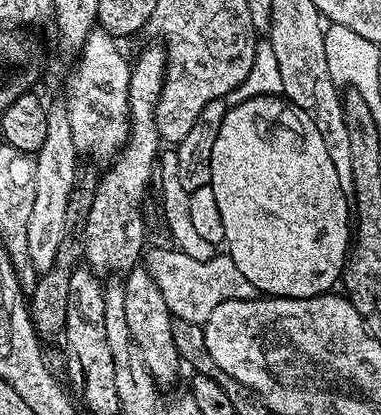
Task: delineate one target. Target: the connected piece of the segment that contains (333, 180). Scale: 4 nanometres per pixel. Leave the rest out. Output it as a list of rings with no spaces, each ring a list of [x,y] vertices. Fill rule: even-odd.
[[[278,93],[253,94],[239,101],[243,102],[232,105],[225,120],[221,120],[221,132],[217,132],[211,161],[210,186],[213,188],[213,197],[217,200],[217,209],[221,211],[221,224],[225,224],[225,253],[231,257],[233,264],[237,264],[245,280],[249,280],[249,284],[253,284],[260,295],[272,298],[312,298],[334,291],[340,281],[343,263],[347,260],[347,252],[351,245],[353,210],[349,205],[348,191],[343,190],[341,180],[337,180],[337,168],[333,168],[333,159],[329,157],[325,148],[325,140],[321,140],[321,132],[317,132],[313,120],[309,120],[309,112],[297,108]]]

